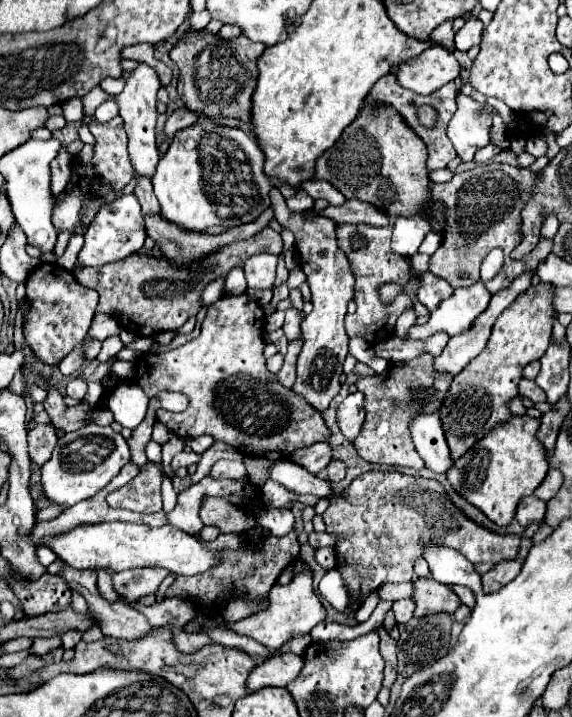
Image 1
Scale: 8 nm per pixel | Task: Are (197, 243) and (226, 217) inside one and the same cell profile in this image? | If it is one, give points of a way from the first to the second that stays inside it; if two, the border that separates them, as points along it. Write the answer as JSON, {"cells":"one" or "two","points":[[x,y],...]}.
{"cells":"two","points":[[162,217],[164,217],[164,219],[167,219],[169,222],[172,222],[173,224],[180,226],[182,229],[194,230],[198,233],[202,232]]}

